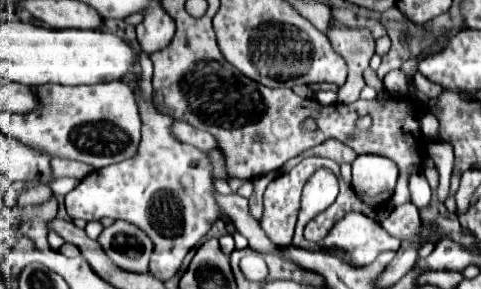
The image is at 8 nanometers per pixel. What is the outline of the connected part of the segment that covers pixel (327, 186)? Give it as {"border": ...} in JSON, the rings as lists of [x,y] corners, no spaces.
{"border":[[[328,168],[316,170],[302,190],[302,202],[300,202],[294,233],[296,246],[306,248],[306,240],[302,236],[302,230],[314,216],[324,212],[336,200],[336,196],[338,196],[338,178],[332,174],[332,170],[328,170]]]}

